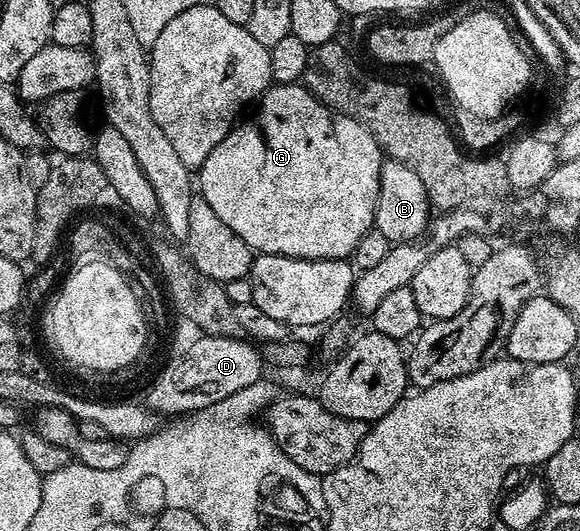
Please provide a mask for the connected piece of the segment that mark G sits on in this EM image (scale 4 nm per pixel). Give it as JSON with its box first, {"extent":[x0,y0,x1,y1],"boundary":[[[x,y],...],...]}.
{"extent":[199,84,383,260],"boundary":[[[301,84],[270,85],[269,89],[261,95],[259,105],[253,112],[253,118],[247,119],[246,117],[240,124],[234,125],[229,135],[217,145],[215,152],[211,152],[211,156],[207,156],[207,160],[199,168],[200,197],[205,198],[207,204],[211,204],[211,209],[215,211],[215,216],[219,216],[219,220],[223,220],[223,224],[227,224],[227,228],[231,228],[231,232],[235,232],[235,236],[239,236],[257,254],[282,254],[288,258],[314,260],[319,258],[348,259],[353,253],[355,244],[359,244],[359,240],[363,240],[368,230],[374,229],[375,226],[373,217],[379,196],[379,176],[383,161],[383,151],[375,140],[375,136],[371,136],[369,129],[356,122],[351,116],[338,114],[337,111],[332,110]]]}

